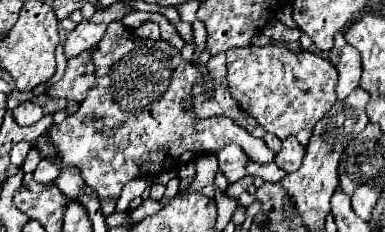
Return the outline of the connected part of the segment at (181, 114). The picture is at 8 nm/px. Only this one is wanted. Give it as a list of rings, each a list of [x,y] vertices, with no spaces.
[[[111,23],[103,35],[103,39],[95,45],[91,53],[95,67],[95,87],[89,89],[89,97],[85,97],[79,103],[79,109],[67,117],[63,123],[53,125],[45,131],[45,137],[55,149],[55,157],[43,157],[37,169],[33,171],[33,177],[41,185],[55,183],[55,179],[61,175],[65,167],[79,169],[83,181],[97,193],[99,201],[113,199],[117,201],[121,195],[121,189],[125,183],[141,177],[157,177],[165,171],[179,171],[183,165],[195,161],[201,155],[219,153],[223,147],[235,143],[239,145],[247,157],[251,157],[257,163],[271,163],[275,159],[275,153],[267,149],[263,139],[257,139],[249,135],[245,129],[241,129],[237,123],[233,123],[229,117],[209,117],[209,119],[197,119],[193,111],[185,109],[187,103],[195,101],[193,87],[203,87],[203,97],[209,97],[205,77],[199,73],[199,69],[185,61],[181,57],[181,51],[175,49],[165,39],[139,39],[133,35],[131,29],[119,23]]]

